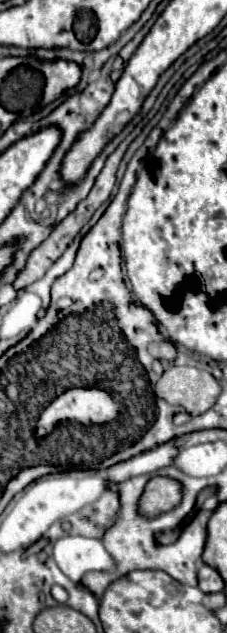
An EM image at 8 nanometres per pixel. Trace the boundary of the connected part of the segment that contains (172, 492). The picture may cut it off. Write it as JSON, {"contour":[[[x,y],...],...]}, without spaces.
{"contour":[[[156,475],[148,481],[138,501],[138,513],[154,519],[162,513],[172,511],[180,503],[182,503],[182,485],[172,477]]]}

